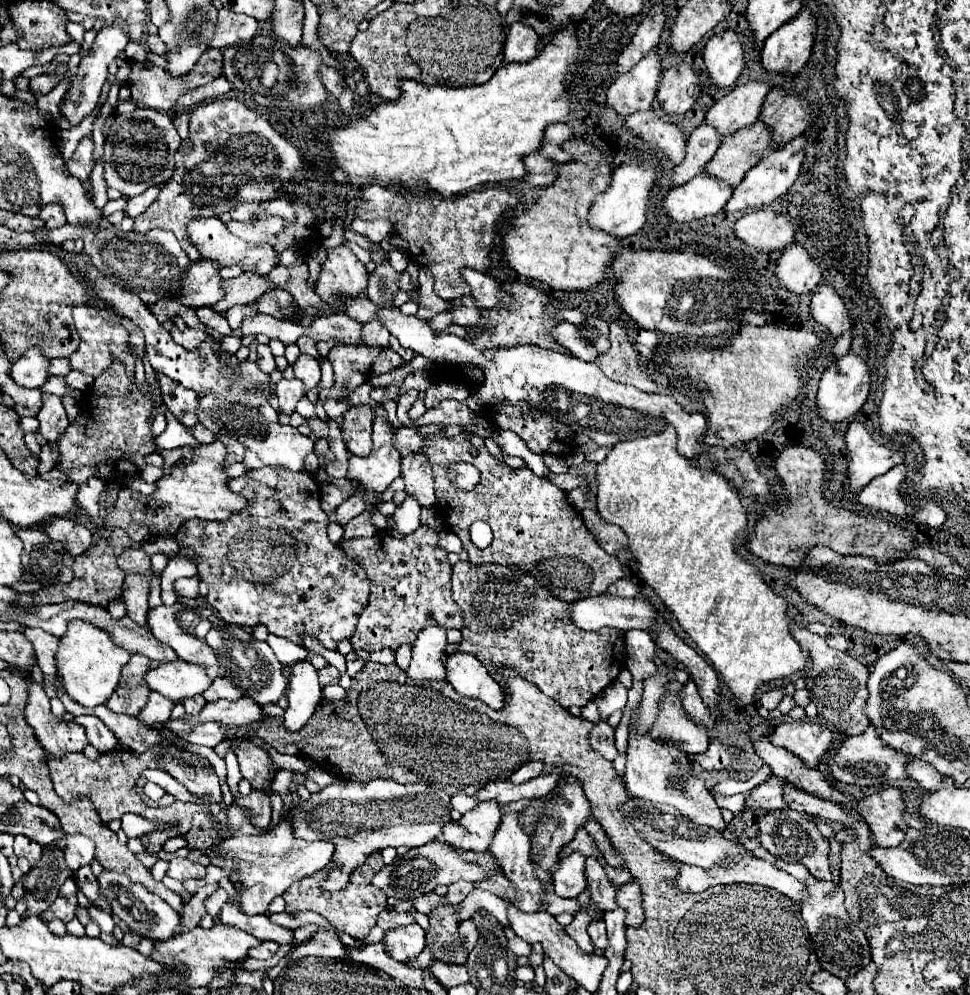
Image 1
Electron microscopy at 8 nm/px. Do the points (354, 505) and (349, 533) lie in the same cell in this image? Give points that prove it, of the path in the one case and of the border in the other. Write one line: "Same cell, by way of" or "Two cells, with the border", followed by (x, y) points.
Two cells, with the border (344, 528), (350, 519), (362, 514), (362, 511), (366, 509), (367, 502), (376, 506)

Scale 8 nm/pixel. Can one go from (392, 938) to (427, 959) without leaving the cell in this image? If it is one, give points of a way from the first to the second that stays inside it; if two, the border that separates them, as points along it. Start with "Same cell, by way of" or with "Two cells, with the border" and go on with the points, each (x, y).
Two cells, with the border (404, 962), (407, 962), (419, 956), (420, 953), (422, 953), (423, 948), (425, 947)

